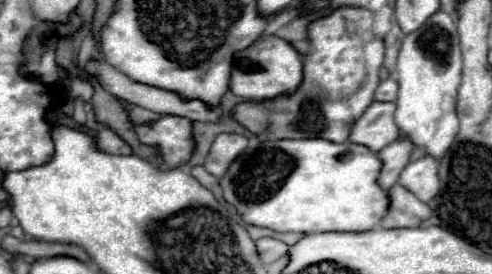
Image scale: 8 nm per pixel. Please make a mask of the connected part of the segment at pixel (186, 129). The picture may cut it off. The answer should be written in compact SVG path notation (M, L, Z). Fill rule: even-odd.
M161 116L155 122L133 126L139 140L147 146L155 146L169 168L187 164L195 152L193 122L183 116Z

